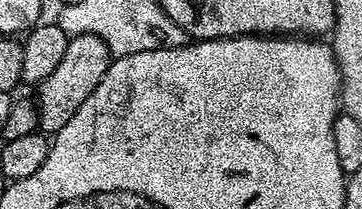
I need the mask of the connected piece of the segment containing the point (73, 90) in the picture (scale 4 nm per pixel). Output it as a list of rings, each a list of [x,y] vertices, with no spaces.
[[[81,34],[68,39],[65,55],[57,65],[57,70],[53,70],[53,74],[49,74],[49,78],[45,78],[37,86],[39,128],[44,133],[59,132],[61,126],[65,126],[65,122],[69,122],[69,118],[77,114],[81,102],[85,102],[85,98],[89,98],[93,90],[97,90],[97,82],[105,78],[105,70],[111,65],[112,59],[112,54],[105,46],[105,42],[101,42],[101,38],[93,34]]]

